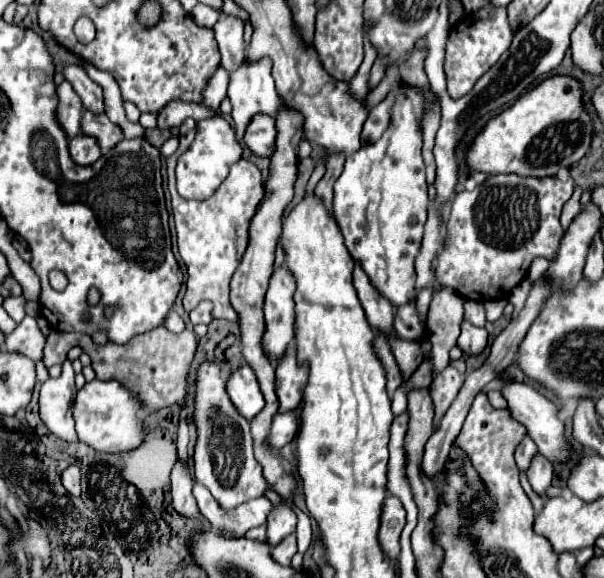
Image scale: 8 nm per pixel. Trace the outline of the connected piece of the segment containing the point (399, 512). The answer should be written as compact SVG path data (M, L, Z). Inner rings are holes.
M385 497L379 527L379 543L391 561L399 557L399 535L403 527L405 527L405 509L401 501L397 501L397 497Z

